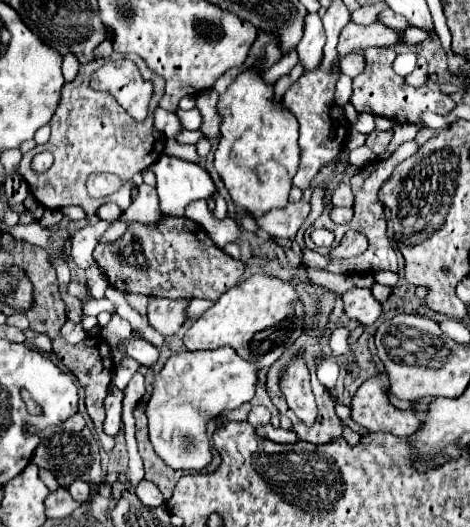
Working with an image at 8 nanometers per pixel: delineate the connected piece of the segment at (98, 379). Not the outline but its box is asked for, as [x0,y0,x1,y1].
[51,339,115,453]

